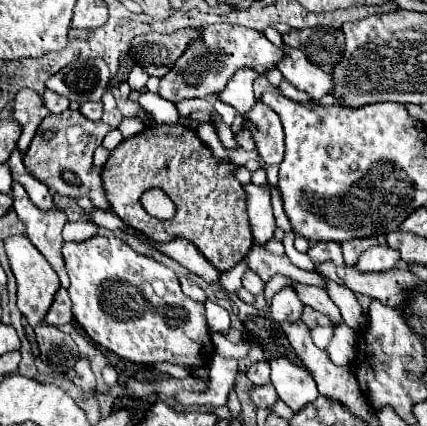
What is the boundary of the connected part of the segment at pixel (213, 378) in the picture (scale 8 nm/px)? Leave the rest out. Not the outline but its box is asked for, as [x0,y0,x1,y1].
[175,353,238,405]

